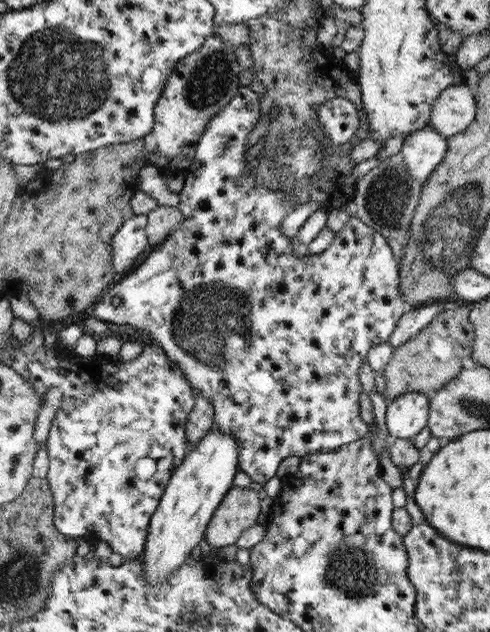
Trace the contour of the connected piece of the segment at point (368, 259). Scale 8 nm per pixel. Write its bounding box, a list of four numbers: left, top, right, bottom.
[93,84,404,485]

